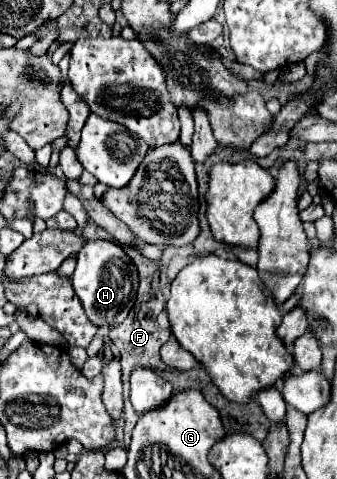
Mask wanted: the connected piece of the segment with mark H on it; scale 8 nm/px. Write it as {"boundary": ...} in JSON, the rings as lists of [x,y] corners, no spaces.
{"boundary":[[[101,239],[87,241],[83,249],[77,253],[77,269],[71,281],[77,297],[83,303],[87,317],[97,327],[121,325],[131,309],[131,303],[135,303],[139,285],[137,267],[131,261],[131,257],[113,241],[101,241]]]}

